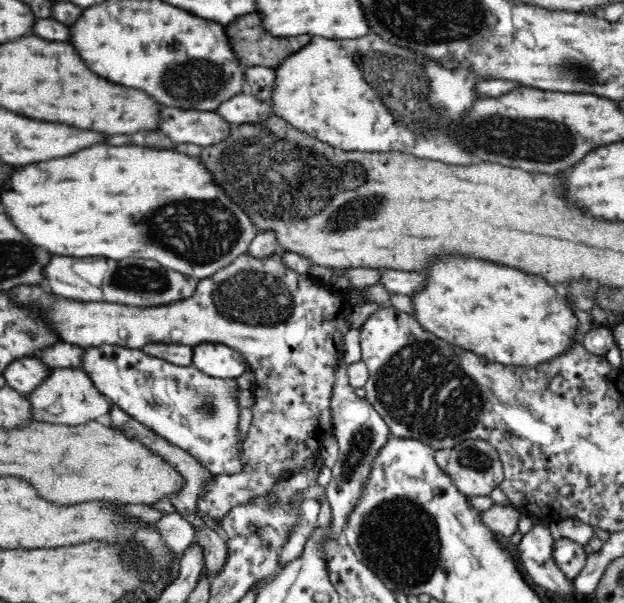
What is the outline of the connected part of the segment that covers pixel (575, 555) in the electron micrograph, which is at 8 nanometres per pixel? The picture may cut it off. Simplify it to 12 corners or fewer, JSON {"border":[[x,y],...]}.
{"border":[[559,539],[555,565],[573,581],[587,563],[583,545]]}

